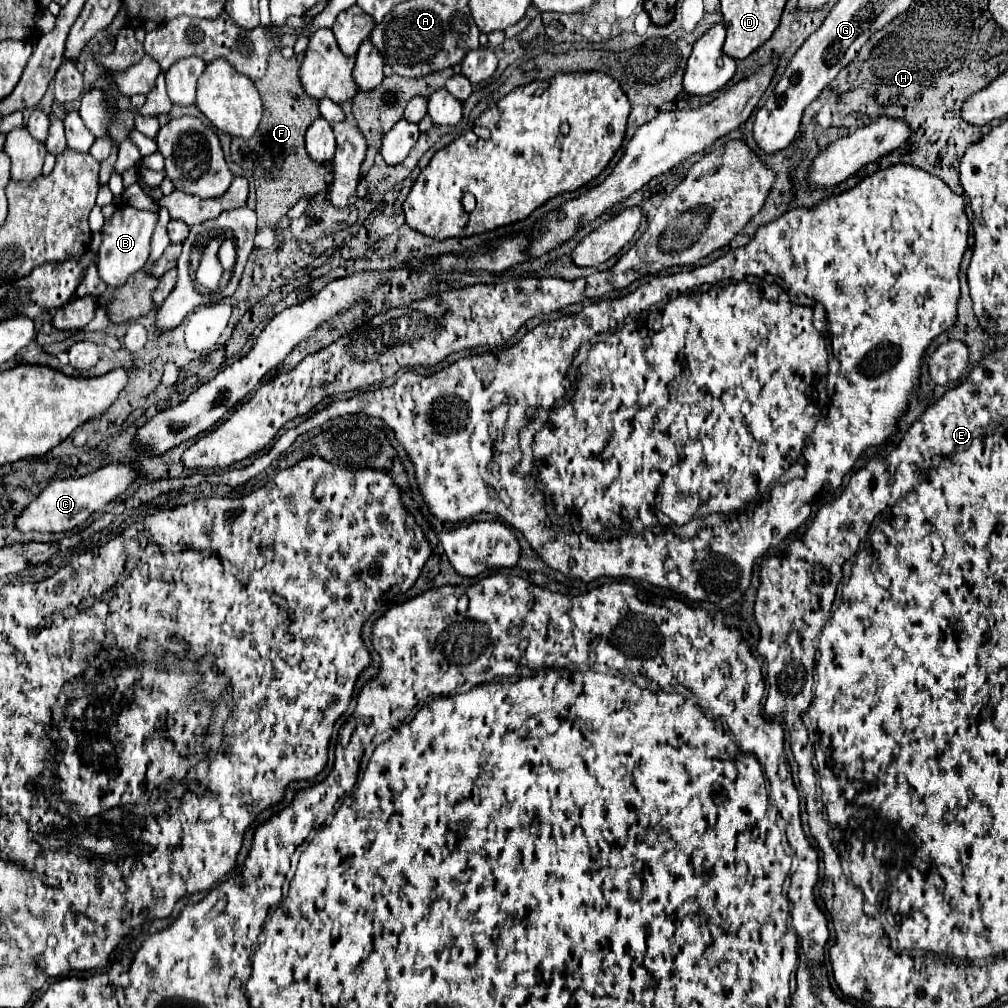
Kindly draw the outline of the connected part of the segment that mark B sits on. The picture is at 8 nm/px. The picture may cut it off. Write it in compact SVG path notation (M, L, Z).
M123 205L115 211L115 215L111 217L111 221L107 221L107 225L103 227L103 243L99 249L99 257L97 257L97 271L99 277L111 287L111 289L119 289L127 283L129 277L133 277L145 263L147 255L149 255L149 241L153 235L157 223L157 215L151 211L139 211L131 205Z

